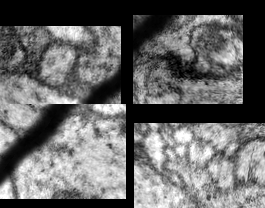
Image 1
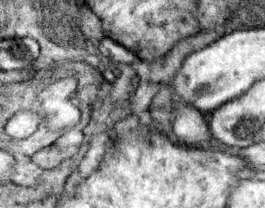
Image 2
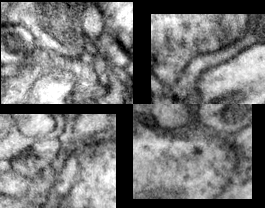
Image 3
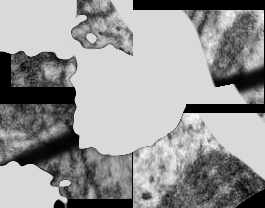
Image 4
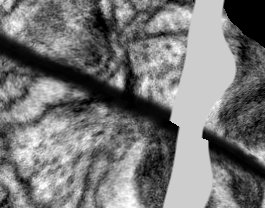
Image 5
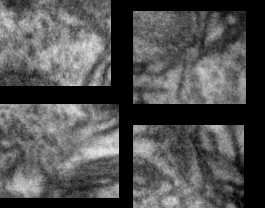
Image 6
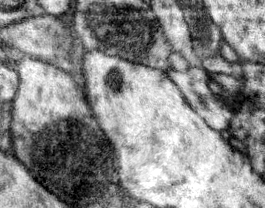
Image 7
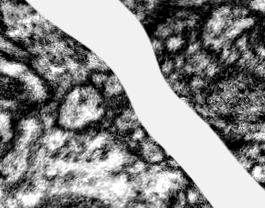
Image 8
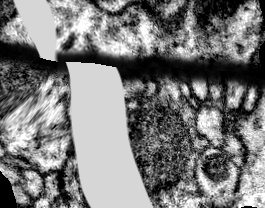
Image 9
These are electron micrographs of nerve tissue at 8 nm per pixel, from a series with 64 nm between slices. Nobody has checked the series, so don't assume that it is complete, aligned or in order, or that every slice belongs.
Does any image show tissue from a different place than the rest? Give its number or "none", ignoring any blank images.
7

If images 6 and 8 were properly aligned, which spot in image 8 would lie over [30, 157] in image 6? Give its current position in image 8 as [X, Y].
[81, 82]

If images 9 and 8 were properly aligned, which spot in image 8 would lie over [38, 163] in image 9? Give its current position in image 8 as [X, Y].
[182, 192]

